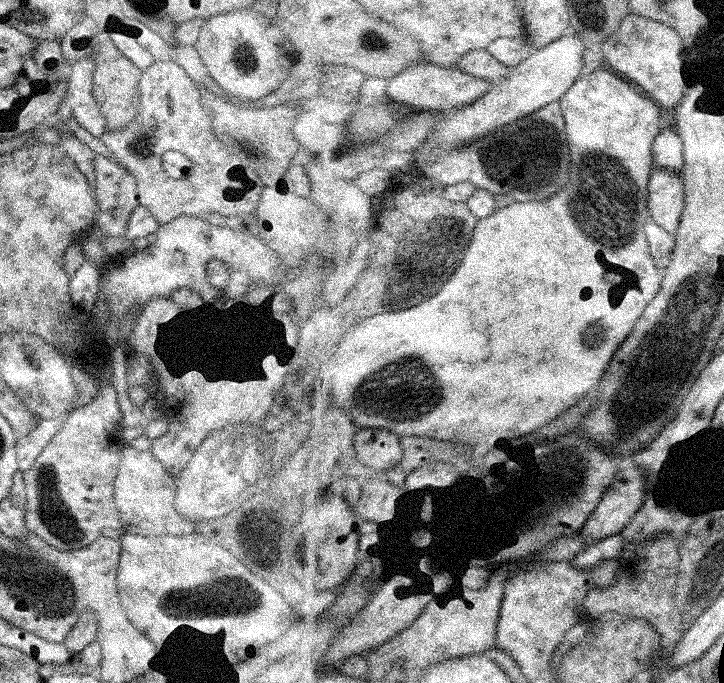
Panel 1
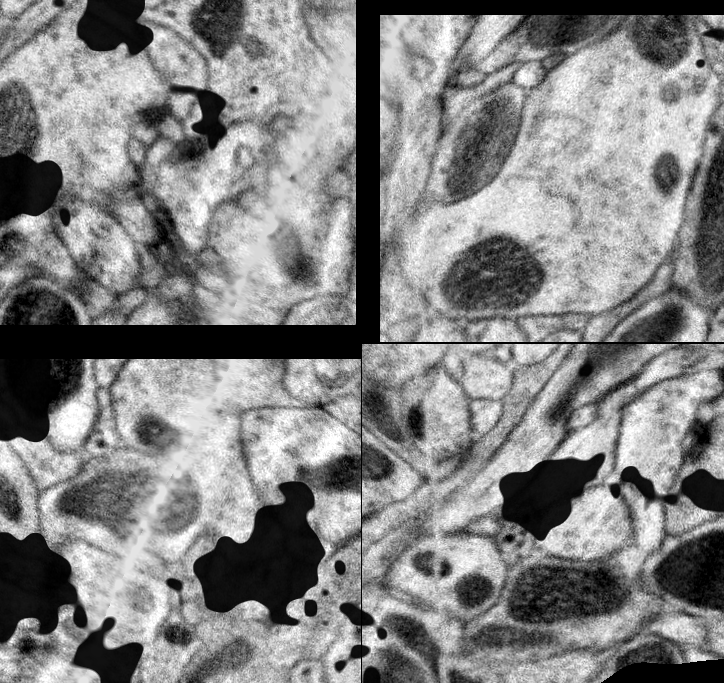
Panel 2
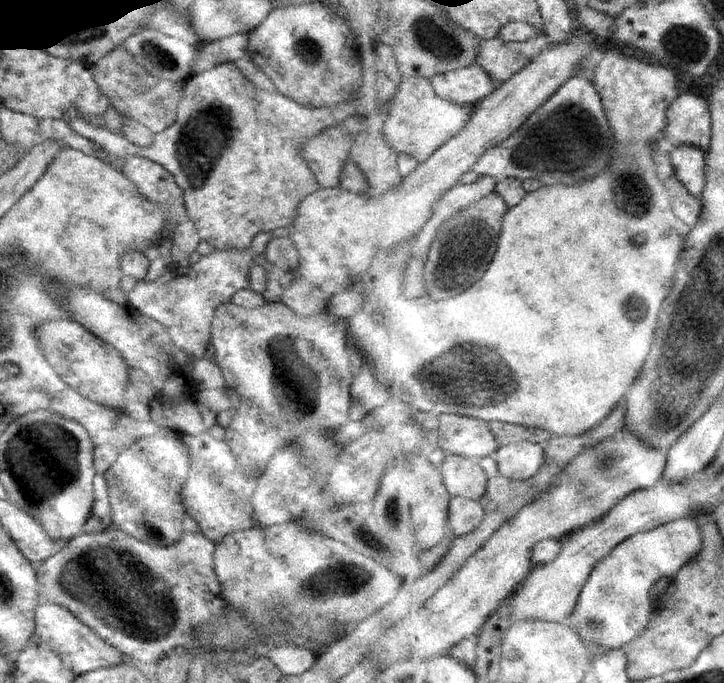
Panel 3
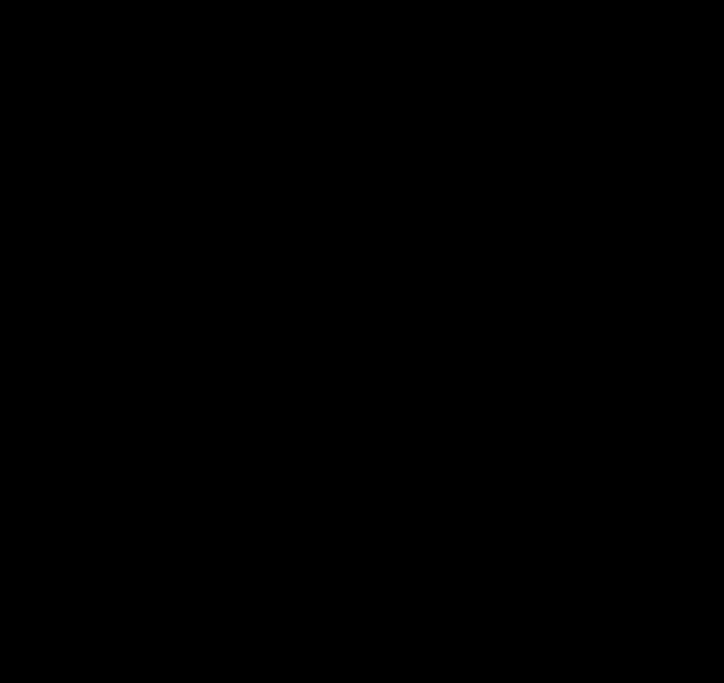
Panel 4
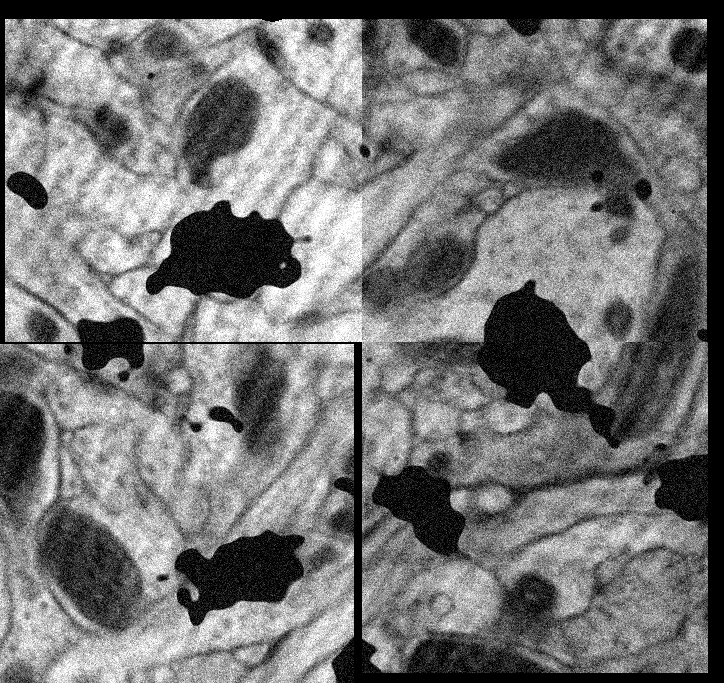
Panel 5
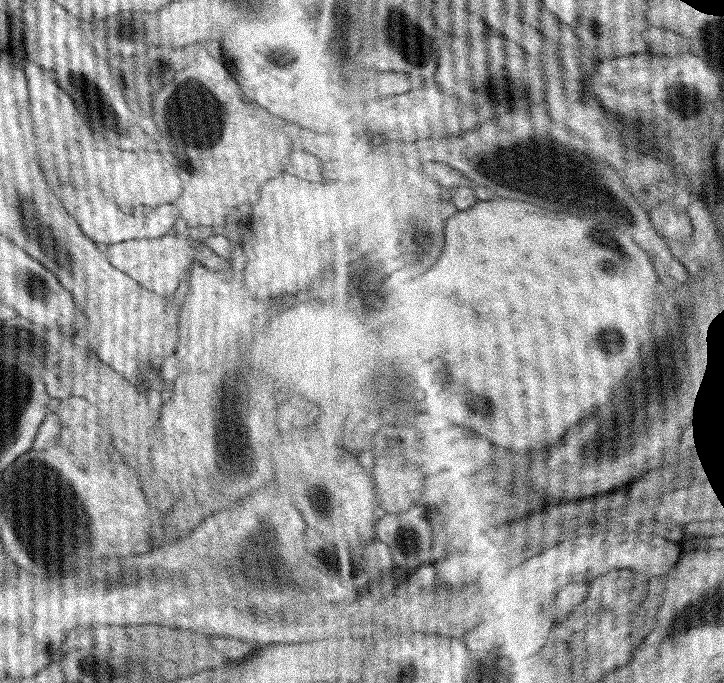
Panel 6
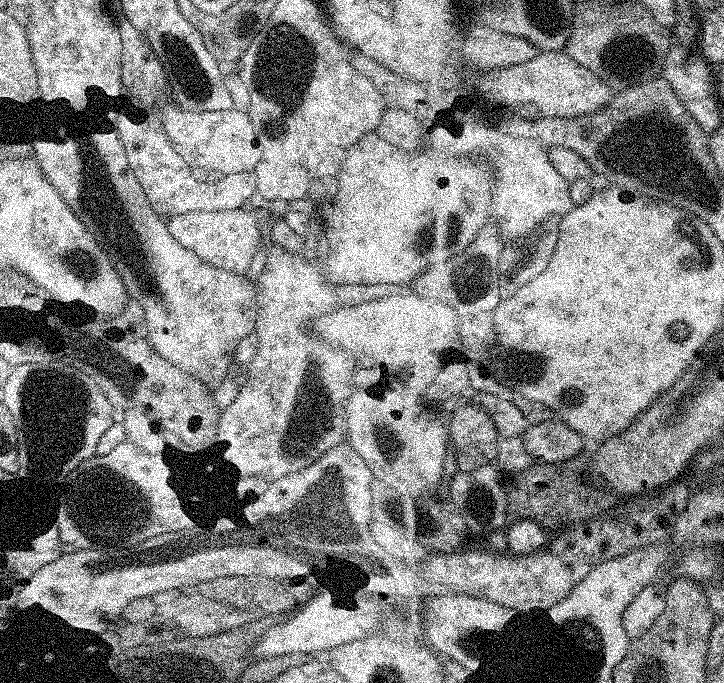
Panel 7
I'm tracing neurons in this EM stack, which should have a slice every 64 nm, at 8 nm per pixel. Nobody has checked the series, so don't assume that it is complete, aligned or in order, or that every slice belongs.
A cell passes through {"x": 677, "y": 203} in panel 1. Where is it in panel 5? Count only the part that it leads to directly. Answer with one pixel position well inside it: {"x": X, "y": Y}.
{"x": 683, "y": 174}

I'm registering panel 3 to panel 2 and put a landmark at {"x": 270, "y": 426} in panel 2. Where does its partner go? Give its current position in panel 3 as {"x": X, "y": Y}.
{"x": 239, "y": 553}

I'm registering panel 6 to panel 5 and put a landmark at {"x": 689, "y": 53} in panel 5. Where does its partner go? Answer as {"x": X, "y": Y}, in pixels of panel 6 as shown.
{"x": 682, "y": 103}

